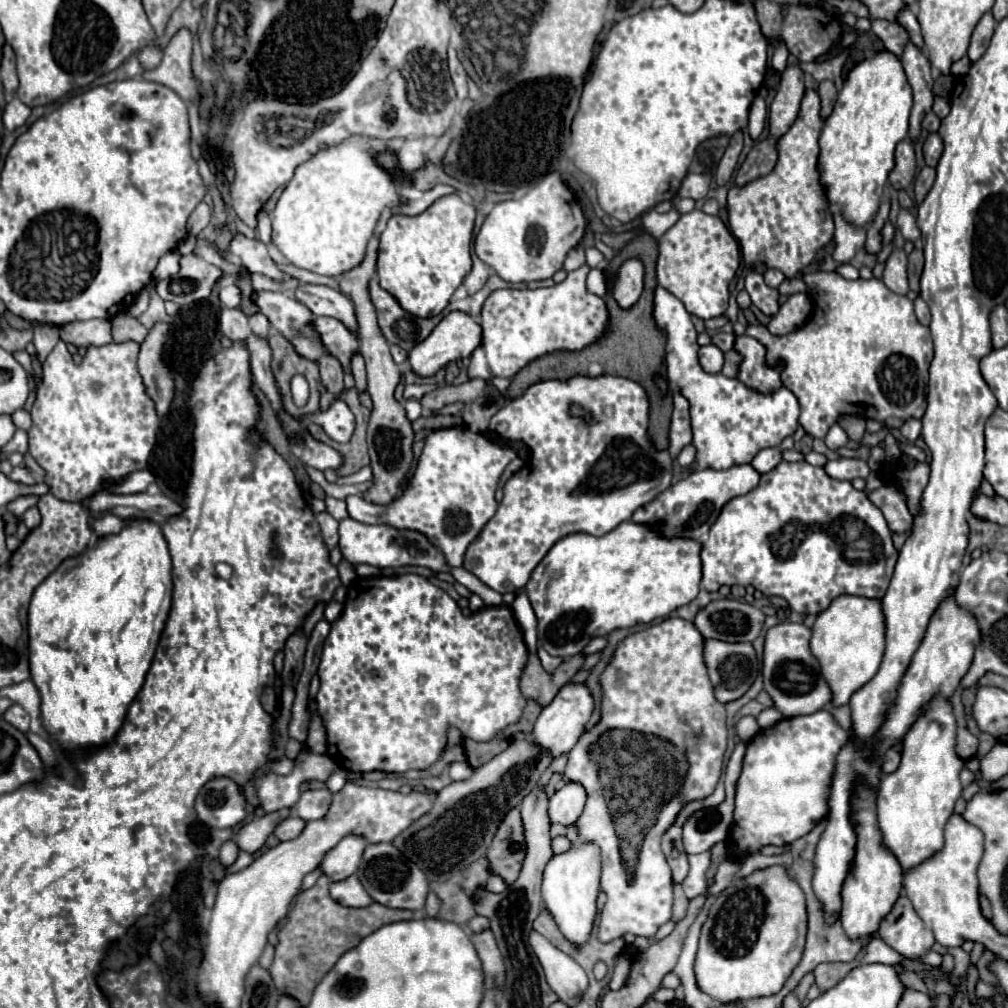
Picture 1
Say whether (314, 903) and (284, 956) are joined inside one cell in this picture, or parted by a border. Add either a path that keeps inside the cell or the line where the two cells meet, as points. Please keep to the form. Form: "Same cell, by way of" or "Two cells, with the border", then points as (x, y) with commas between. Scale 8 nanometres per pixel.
Same cell, by way of (291, 926)

